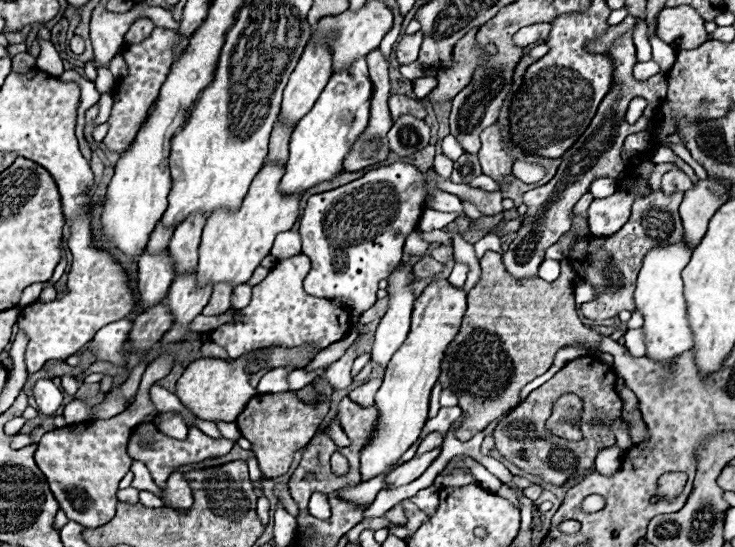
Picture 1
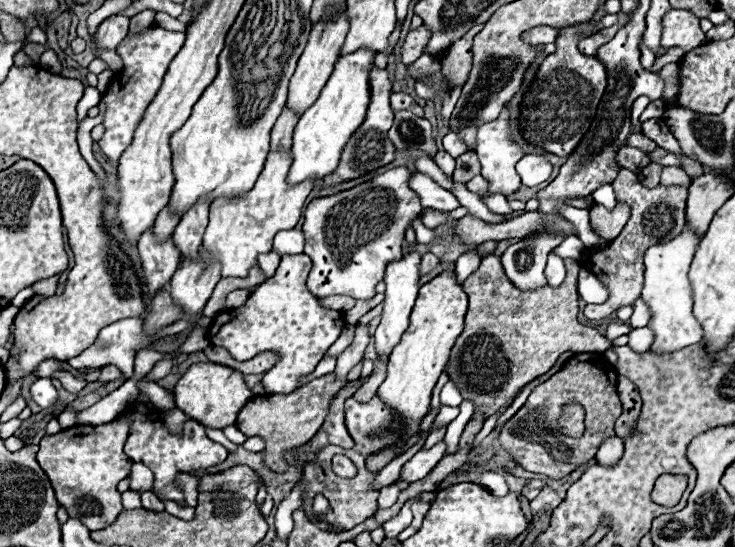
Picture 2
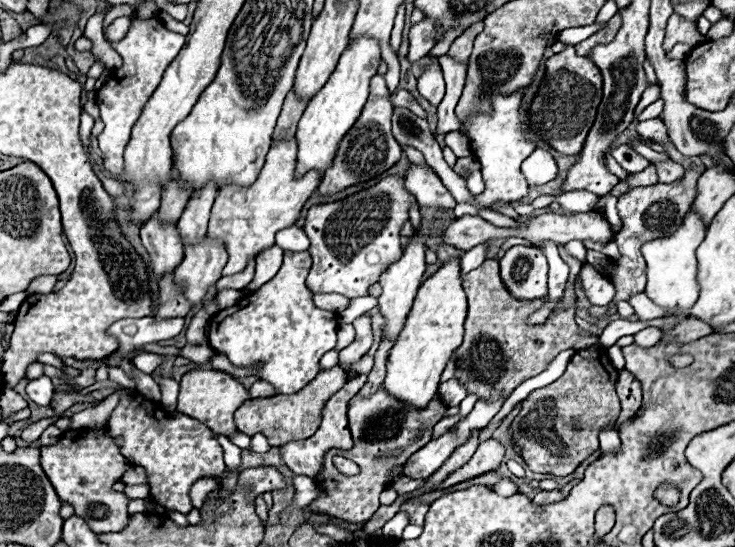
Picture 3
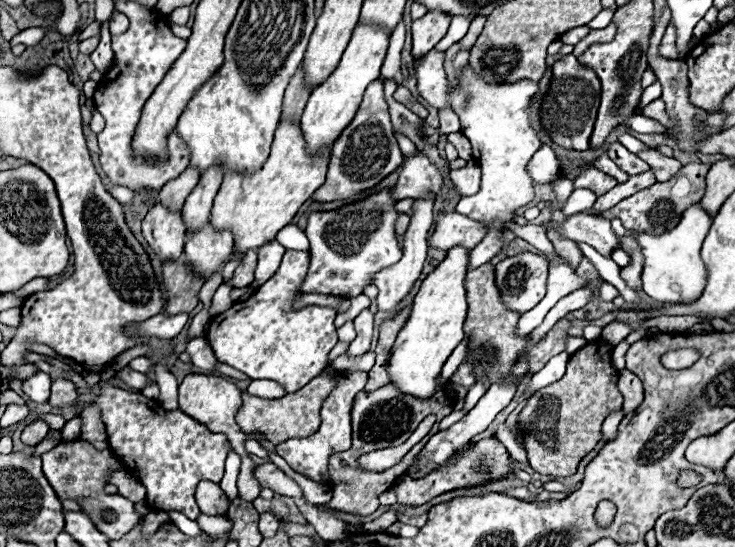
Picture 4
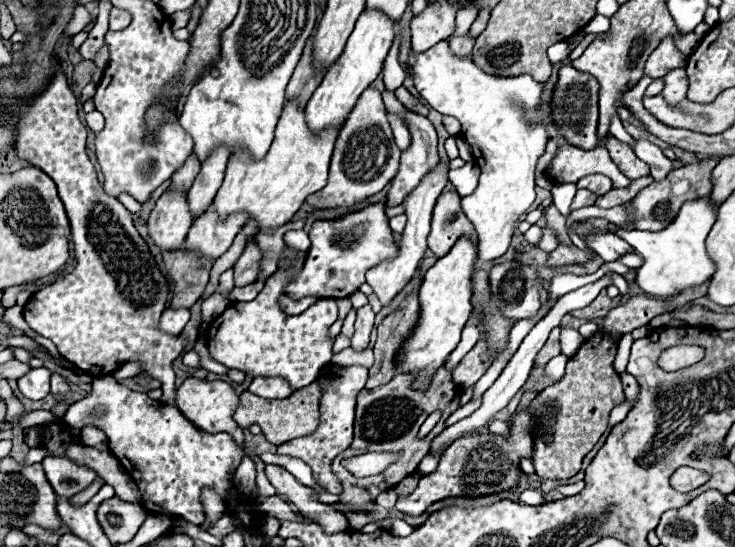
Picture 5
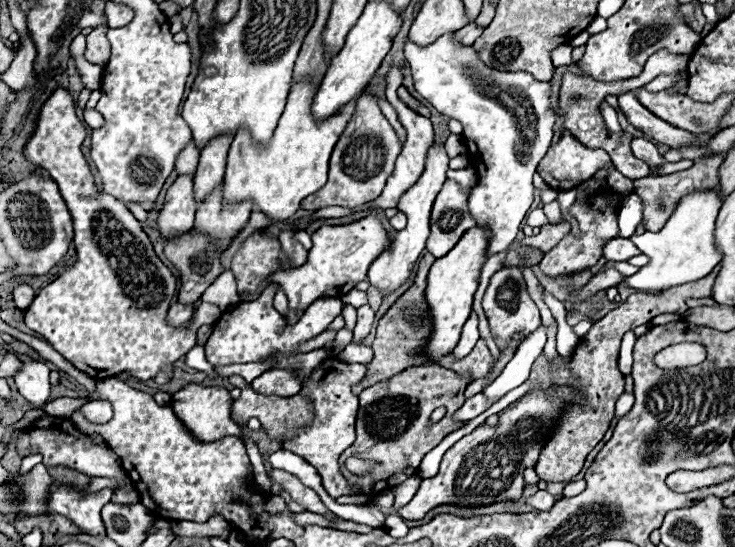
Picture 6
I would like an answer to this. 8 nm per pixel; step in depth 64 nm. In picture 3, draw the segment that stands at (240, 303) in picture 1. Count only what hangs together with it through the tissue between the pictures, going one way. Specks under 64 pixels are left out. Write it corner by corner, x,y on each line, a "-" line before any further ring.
222,290
222,294
218,294
220,310
230,308
230,306
236,306
242,298
244,298
244,292
242,290

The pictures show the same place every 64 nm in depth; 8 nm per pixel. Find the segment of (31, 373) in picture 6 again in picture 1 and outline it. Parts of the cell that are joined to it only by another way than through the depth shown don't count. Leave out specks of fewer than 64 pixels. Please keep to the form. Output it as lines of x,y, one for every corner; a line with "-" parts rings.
38,380
34,386
34,396
40,406
40,414
52,416
62,404
62,390
52,380

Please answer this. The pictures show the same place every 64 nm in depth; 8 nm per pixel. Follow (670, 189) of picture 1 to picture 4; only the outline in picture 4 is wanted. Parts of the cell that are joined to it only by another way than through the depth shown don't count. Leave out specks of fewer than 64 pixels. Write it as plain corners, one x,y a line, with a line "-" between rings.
650,148
648,152
642,152
642,154
638,154
638,156
650,164
650,168
654,170
658,182
668,182
668,180
674,178
674,176
680,172
680,168
682,168
682,164
680,164
676,158
662,156
662,154
660,154
658,150
654,150
654,148

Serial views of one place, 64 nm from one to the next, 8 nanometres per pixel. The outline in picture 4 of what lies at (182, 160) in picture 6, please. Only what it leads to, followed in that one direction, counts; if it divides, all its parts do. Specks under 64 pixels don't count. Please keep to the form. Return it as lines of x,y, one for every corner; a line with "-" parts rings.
184,170
184,174
180,174
176,180
170,180
158,194
160,204
164,204
166,208
170,208
172,212
180,212
180,208
184,206
186,196
194,190
194,186
198,184
198,174
196,170

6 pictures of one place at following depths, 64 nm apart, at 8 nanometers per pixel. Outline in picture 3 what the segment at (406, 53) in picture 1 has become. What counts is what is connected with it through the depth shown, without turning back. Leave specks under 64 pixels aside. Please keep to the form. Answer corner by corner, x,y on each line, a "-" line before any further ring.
422,20
422,22
414,24
410,28
410,34
408,34
410,46
408,46
406,60
416,62
416,60
424,58
434,46
434,34
436,34
436,22
434,20

